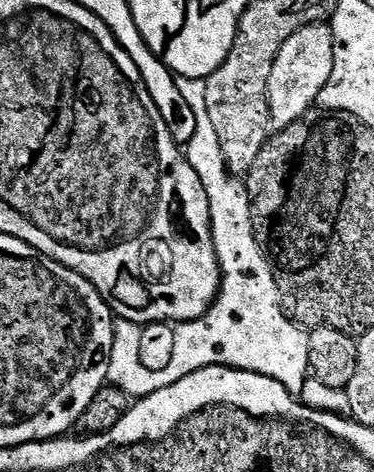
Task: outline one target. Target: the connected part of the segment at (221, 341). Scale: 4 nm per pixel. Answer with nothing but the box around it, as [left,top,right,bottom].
[107,77,311,400]

